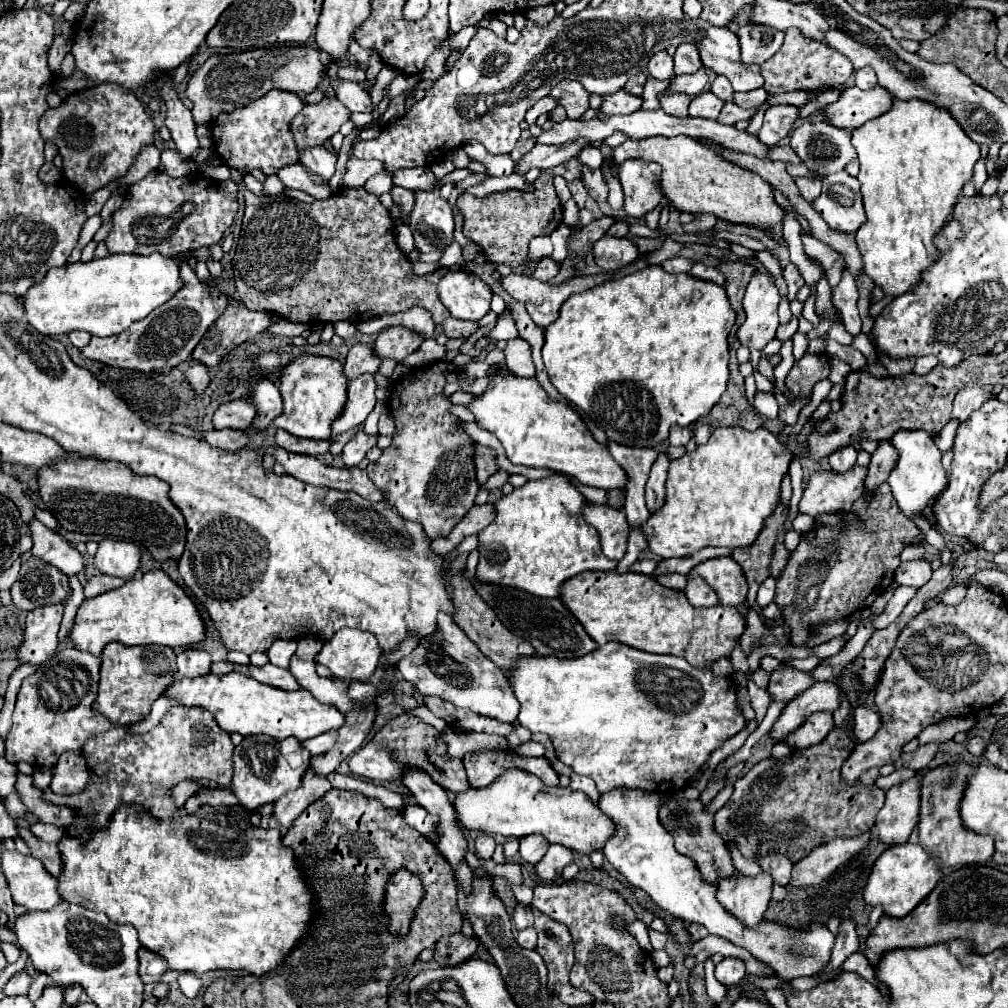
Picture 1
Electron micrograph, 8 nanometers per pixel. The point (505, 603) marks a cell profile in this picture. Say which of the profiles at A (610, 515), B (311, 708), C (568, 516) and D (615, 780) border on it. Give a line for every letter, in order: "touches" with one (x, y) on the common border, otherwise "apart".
A: apart
B: apart
C: touches (506, 585)
D: touches (567, 658)

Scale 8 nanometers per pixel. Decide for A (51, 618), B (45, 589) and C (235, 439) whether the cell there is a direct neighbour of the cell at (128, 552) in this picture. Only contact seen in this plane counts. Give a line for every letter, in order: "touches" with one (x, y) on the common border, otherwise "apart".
A: apart
B: apart
C: apart

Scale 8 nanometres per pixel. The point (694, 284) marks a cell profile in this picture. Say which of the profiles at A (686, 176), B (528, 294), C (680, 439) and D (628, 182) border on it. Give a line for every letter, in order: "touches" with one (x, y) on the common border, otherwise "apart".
A: apart
B: touches (572, 295)
C: touches (672, 426)
D: apart

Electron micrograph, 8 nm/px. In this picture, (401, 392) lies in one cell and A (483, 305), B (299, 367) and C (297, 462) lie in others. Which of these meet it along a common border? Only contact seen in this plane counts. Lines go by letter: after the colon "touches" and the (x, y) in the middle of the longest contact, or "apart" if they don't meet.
A: apart
B: apart
C: touches (374, 483)

